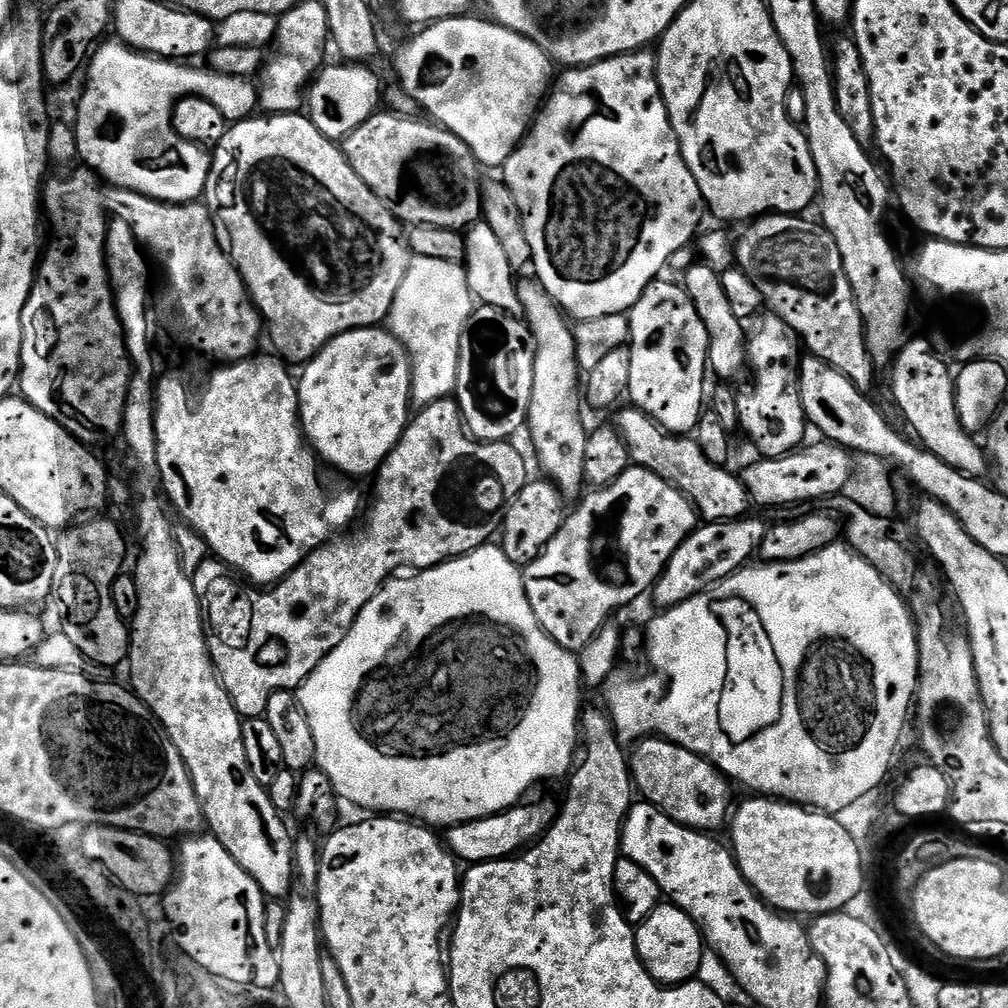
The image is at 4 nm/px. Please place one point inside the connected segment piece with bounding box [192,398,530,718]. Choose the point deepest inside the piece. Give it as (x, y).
(438, 492)

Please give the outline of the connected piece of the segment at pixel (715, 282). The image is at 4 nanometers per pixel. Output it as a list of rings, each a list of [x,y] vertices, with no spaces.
[[[696,262],[692,268],[683,273],[682,287],[694,302],[698,314],[708,331],[708,363],[711,371],[721,376],[724,382],[735,382],[749,367],[748,341],[746,328],[741,317],[730,310],[730,301],[726,299],[726,290],[722,290],[721,273],[711,268],[711,263]]]

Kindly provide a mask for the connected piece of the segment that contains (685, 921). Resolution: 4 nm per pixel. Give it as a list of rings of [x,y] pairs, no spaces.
[[[671,902],[661,903],[655,912],[646,917],[635,929],[636,952],[644,969],[656,983],[665,986],[683,986],[700,972],[700,963],[706,953],[706,941],[700,927],[687,914]]]

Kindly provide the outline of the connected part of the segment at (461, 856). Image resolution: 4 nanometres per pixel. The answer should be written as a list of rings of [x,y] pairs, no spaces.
[[[544,800],[541,804],[528,804],[521,802],[515,808],[507,808],[493,816],[483,816],[477,820],[465,820],[459,824],[451,825],[447,829],[446,847],[457,861],[471,866],[490,862],[491,860],[507,860],[527,849],[529,845],[540,839],[558,815],[558,804],[552,800]]]

